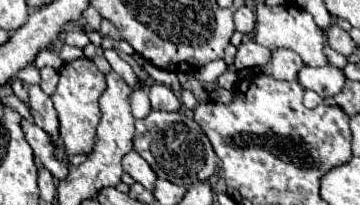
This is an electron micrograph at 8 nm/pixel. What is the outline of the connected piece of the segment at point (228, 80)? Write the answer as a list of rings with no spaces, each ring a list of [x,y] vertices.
[[[235,70],[223,72],[223,74],[219,76],[219,80],[217,80],[217,86],[219,86],[219,88],[227,88],[227,90],[233,90],[235,84],[237,84],[237,72],[235,72]]]

